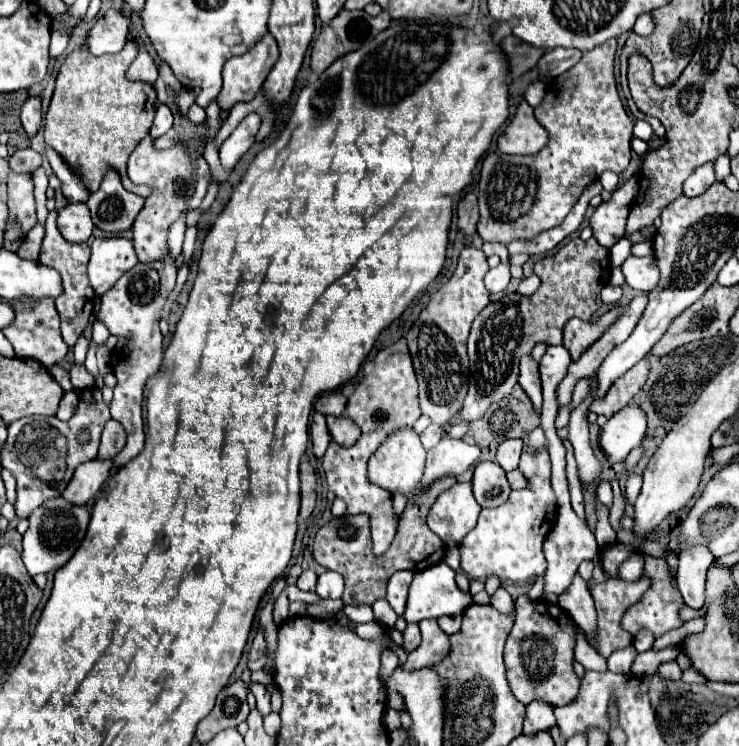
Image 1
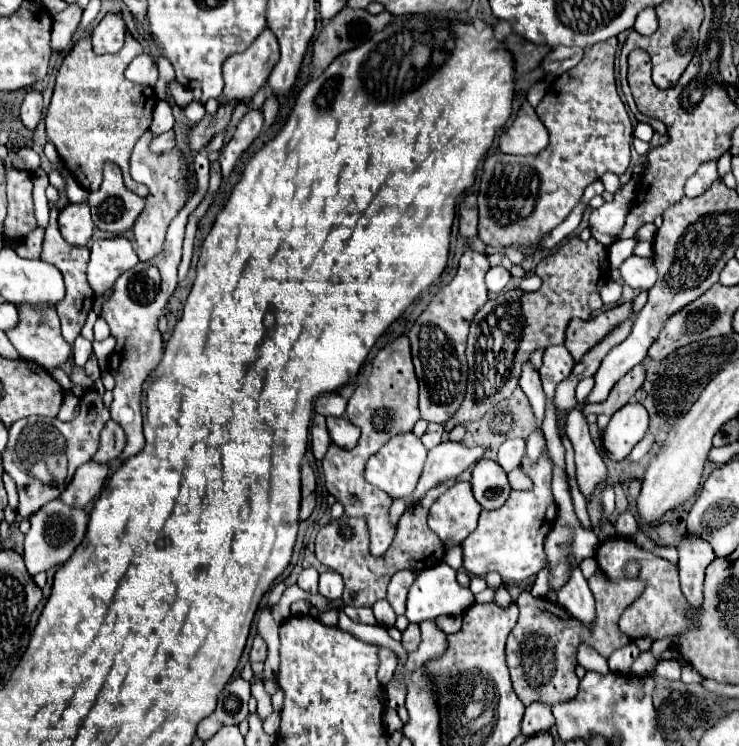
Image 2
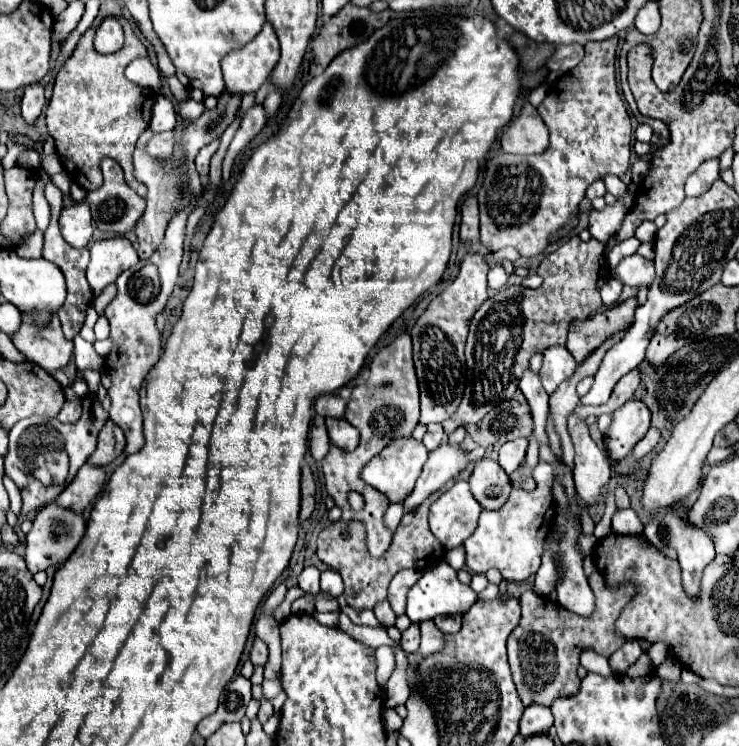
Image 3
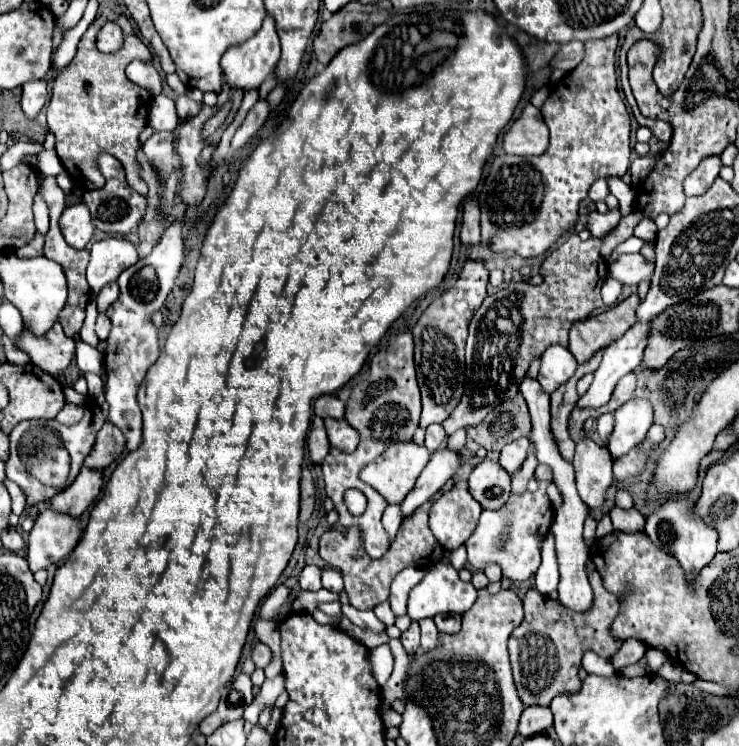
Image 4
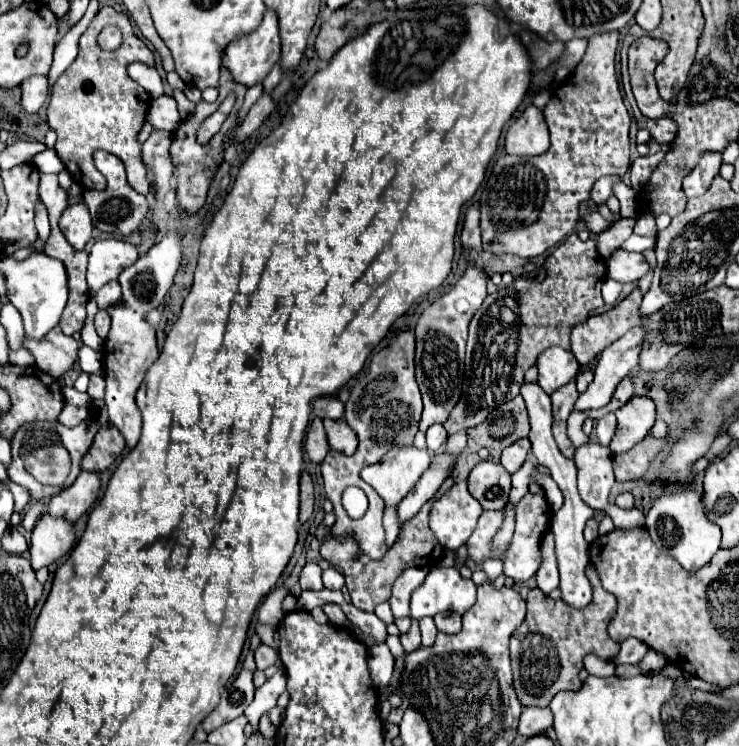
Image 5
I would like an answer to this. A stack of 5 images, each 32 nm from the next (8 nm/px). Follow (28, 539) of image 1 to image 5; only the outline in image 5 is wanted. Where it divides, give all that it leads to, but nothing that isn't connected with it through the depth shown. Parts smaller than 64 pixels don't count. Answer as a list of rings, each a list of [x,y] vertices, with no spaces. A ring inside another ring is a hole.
[[[42,514],[32,530],[30,542],[30,562],[34,570],[54,564],[74,544],[74,526],[66,520],[52,520],[52,516]]]

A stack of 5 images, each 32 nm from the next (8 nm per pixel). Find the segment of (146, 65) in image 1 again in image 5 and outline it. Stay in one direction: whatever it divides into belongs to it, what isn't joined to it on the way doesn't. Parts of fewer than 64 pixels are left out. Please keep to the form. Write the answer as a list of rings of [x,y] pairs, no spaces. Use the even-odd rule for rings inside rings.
[[[140,62],[131,64],[127,69],[128,75],[146,88],[146,92],[152,96],[152,98],[158,98],[164,94],[162,90],[162,78],[158,74],[156,68],[150,68],[150,66],[144,66]]]

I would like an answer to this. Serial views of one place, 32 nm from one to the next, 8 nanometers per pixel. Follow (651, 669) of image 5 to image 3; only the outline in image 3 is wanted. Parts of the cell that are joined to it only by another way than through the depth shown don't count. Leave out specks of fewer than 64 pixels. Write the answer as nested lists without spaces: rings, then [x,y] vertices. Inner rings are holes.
[[[654,644],[654,646],[650,646],[648,648],[648,656],[650,656],[650,662],[652,662],[652,670],[656,670],[666,658],[664,658],[664,652],[666,652],[666,648],[662,646],[662,644]]]

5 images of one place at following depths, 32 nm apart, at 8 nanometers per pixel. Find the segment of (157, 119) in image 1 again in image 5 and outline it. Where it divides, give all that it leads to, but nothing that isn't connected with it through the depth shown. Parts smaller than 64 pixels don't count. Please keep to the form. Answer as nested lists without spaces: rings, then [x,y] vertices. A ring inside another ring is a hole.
[[[160,96],[150,104],[150,124],[160,130],[172,132],[180,124],[178,104],[172,96]]]

